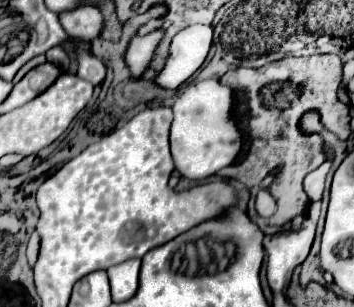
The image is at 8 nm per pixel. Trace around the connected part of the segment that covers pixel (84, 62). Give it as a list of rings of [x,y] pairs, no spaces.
[[[79,42],[79,72],[77,72],[77,76],[89,80],[95,86],[99,86],[105,80],[103,62],[91,54],[87,42]]]

